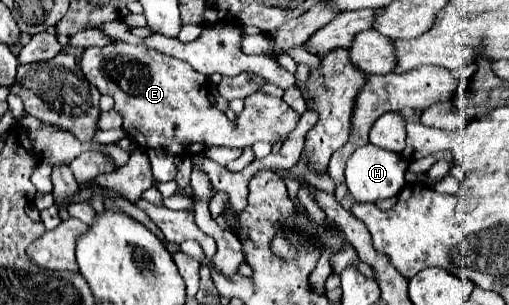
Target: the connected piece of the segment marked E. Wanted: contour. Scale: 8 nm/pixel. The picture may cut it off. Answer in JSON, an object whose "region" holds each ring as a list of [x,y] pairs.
{"region":[[[114,41],[106,47],[88,47],[80,67],[102,95],[112,95],[114,109],[124,119],[122,129],[142,149],[162,147],[180,157],[184,151],[196,155],[210,145],[242,149],[252,147],[256,141],[280,143],[288,139],[300,121],[300,115],[284,99],[256,93],[244,99],[246,107],[238,115],[238,129],[234,129],[233,122],[210,105],[204,75],[194,71],[190,63],[146,49],[144,45]]]}

